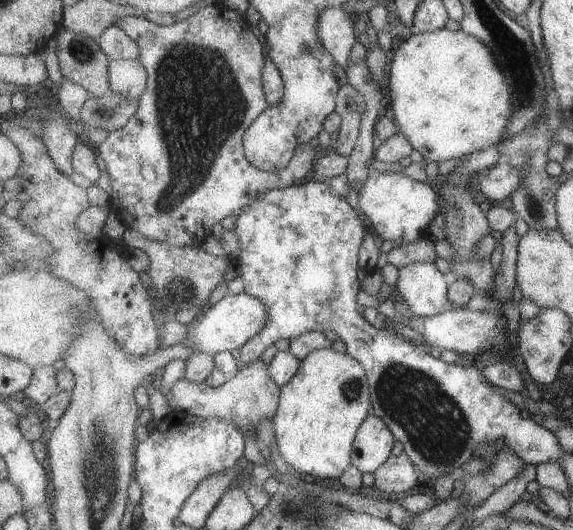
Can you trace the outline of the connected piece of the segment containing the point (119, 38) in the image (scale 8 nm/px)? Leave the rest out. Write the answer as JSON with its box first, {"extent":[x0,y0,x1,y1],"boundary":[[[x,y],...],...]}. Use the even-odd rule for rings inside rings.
{"extent":[98,25,141,61],"boundary":[[[118,25],[110,26],[98,38],[101,48],[112,61],[139,60],[141,47],[124,29]]]}

